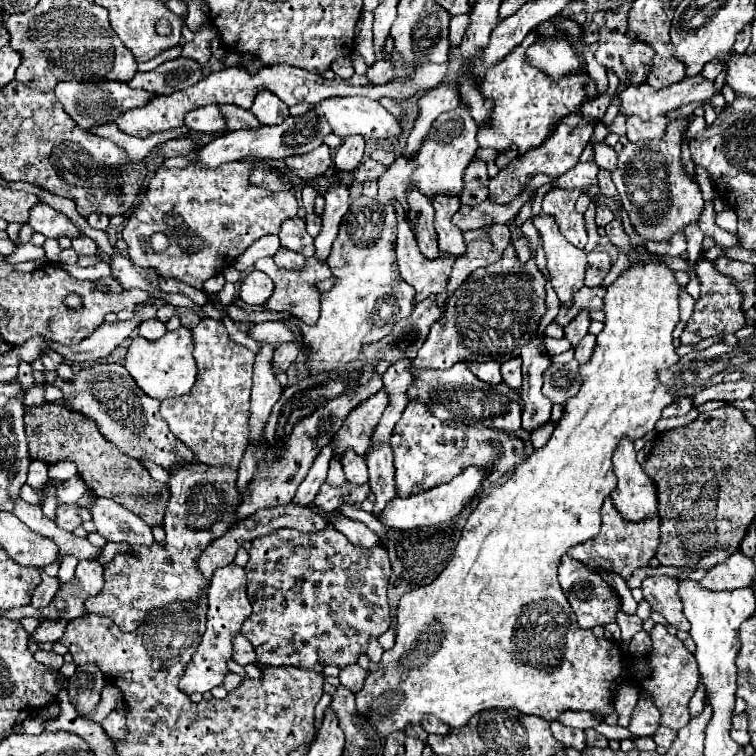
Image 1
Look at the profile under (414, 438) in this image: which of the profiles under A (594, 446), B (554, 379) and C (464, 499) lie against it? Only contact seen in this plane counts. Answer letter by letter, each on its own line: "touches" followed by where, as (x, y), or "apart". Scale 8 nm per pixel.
A: touches (510, 473)
B: apart
C: touches (451, 480)

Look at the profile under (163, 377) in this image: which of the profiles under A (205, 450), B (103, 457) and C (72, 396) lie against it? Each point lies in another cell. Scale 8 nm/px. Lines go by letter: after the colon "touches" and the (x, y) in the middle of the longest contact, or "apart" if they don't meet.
A: touches (196, 373)
B: apart
C: touches (139, 386)

